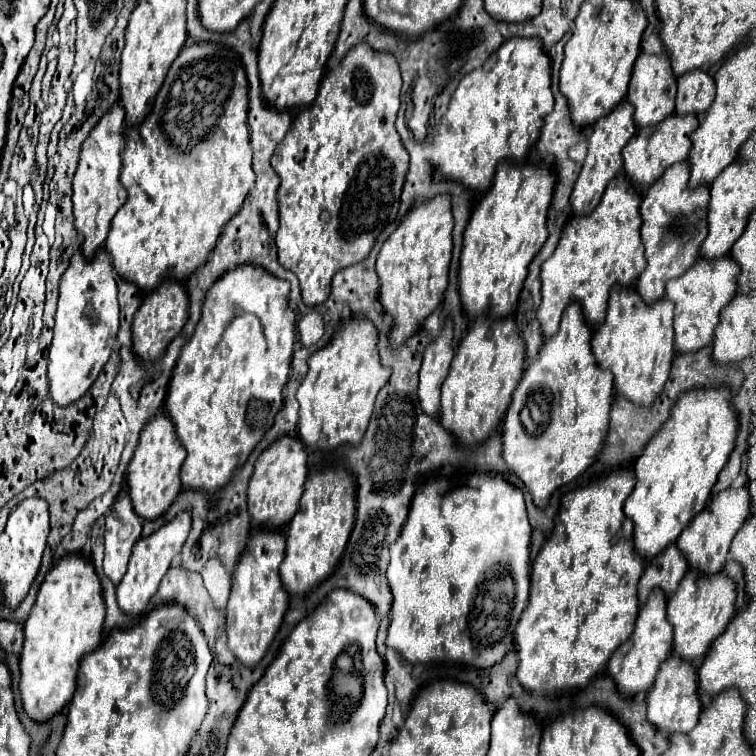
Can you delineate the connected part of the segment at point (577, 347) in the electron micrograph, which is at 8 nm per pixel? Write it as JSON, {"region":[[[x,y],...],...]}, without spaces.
{"region":[[[571,304],[563,312],[559,332],[545,340],[537,360],[529,364],[525,376],[521,378],[517,390],[513,392],[513,402],[503,420],[503,460],[507,468],[523,480],[529,488],[537,506],[545,506],[549,496],[575,480],[589,464],[593,464],[595,454],[601,452],[603,440],[609,424],[609,410],[613,402],[613,374],[597,366],[591,352],[591,330],[583,318],[581,304]]]}

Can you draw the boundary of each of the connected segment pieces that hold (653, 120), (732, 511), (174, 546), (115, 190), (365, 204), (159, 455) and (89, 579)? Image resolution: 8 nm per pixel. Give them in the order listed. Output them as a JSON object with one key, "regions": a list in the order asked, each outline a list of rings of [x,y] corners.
{"regions":[[[[641,52],[635,66],[633,66],[633,76],[629,84],[629,94],[627,100],[635,106],[635,120],[637,126],[653,126],[665,120],[675,112],[675,92],[677,92],[677,82],[675,74],[671,68],[671,58],[667,54],[645,54]]],[[[747,486],[741,488],[727,488],[711,498],[711,502],[705,506],[703,512],[699,512],[687,526],[685,532],[677,538],[677,548],[685,552],[685,558],[689,558],[691,568],[699,568],[705,574],[715,574],[725,566],[727,552],[731,546],[731,540],[735,538],[741,524],[747,520],[751,510],[751,496]]],[[[181,512],[177,514],[169,524],[161,526],[157,532],[153,532],[149,538],[141,538],[135,546],[133,546],[133,554],[129,560],[129,568],[127,574],[123,576],[123,580],[117,584],[117,602],[121,606],[121,610],[129,616],[139,616],[147,602],[151,600],[151,596],[157,592],[161,578],[167,574],[169,564],[173,560],[173,556],[177,556],[191,532],[191,512]]],[[[115,102],[113,108],[89,132],[87,140],[81,146],[79,166],[73,178],[73,214],[75,214],[75,228],[83,236],[81,250],[85,252],[85,256],[95,256],[95,252],[103,246],[113,216],[127,200],[127,192],[119,182],[121,150],[125,140],[123,124],[125,124],[125,108],[119,102]]],[[[361,42],[347,52],[335,70],[323,76],[317,98],[299,112],[289,134],[271,158],[271,166],[281,178],[279,232],[275,238],[279,262],[299,278],[305,306],[315,308],[325,304],[333,274],[367,258],[381,230],[397,216],[401,188],[409,168],[409,154],[395,128],[399,94],[401,76],[395,56],[377,52]]],[[[161,408],[161,412],[157,412],[157,416],[141,430],[139,444],[127,468],[127,484],[133,508],[145,520],[155,520],[163,512],[167,512],[181,490],[179,470],[185,460],[185,448],[181,448],[175,424],[171,422],[171,416],[167,416],[167,412]]],[[[79,554],[63,556],[47,572],[25,622],[19,690],[29,718],[43,722],[69,704],[77,686],[81,658],[101,644],[103,620],[105,600],[93,564]]]]}

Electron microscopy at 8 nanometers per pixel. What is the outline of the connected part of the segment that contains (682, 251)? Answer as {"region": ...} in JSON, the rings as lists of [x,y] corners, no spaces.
{"region":[[[679,162],[669,166],[649,188],[641,202],[641,238],[645,246],[647,266],[637,278],[637,292],[643,300],[661,300],[665,294],[665,284],[681,276],[693,266],[699,256],[699,248],[707,236],[707,204],[709,204],[709,186],[701,184],[699,188],[689,188],[689,170],[691,164]]]}

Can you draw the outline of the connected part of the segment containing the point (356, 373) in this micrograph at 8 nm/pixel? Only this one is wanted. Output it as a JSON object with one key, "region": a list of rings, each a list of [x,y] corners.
{"region":[[[353,316],[341,324],[331,342],[311,354],[307,374],[297,390],[299,434],[305,446],[335,448],[341,444],[359,444],[375,404],[377,392],[389,382],[391,370],[383,370],[377,352],[377,328],[367,318]]]}

